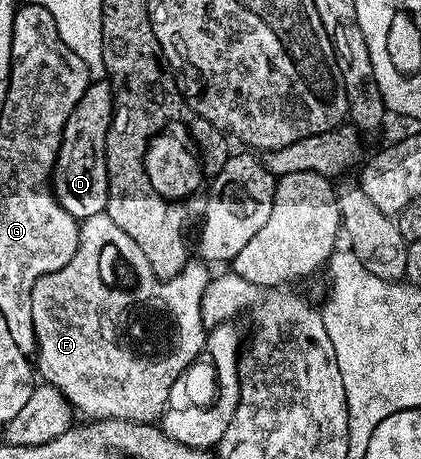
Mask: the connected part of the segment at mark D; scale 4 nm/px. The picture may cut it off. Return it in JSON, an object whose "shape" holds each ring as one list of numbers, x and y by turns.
{"shape":[[103,79,92,80,85,95,81,95,77,107,73,107,63,128,59,149,55,152,51,188,59,206,77,219,97,215,107,207,107,168,103,152,111,122,112,104,110,84]]}

